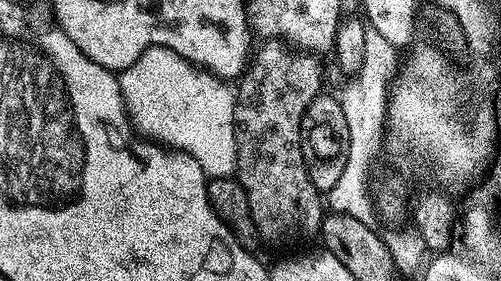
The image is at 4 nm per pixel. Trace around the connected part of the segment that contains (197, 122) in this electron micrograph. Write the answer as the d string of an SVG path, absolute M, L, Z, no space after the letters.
M147 48L139 58L119 73L120 93L124 99L124 111L128 114L131 127L137 128L144 136L149 136L149 141L155 142L165 149L184 152L190 158L194 158L194 162L198 162L198 166L202 166L205 177L214 176L232 176L236 171L236 88L233 87L227 79L221 78L216 73L197 64L191 64L186 58L182 58L174 50L169 48Z

